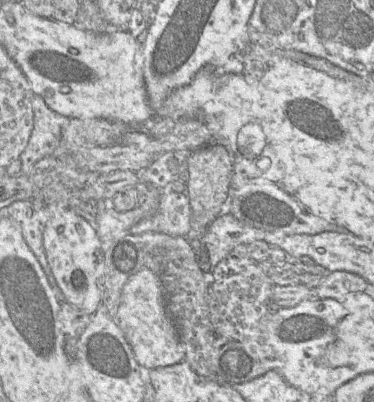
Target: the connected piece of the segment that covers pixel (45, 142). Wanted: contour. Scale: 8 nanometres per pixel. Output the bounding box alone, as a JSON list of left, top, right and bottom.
[20,95,67,176]

